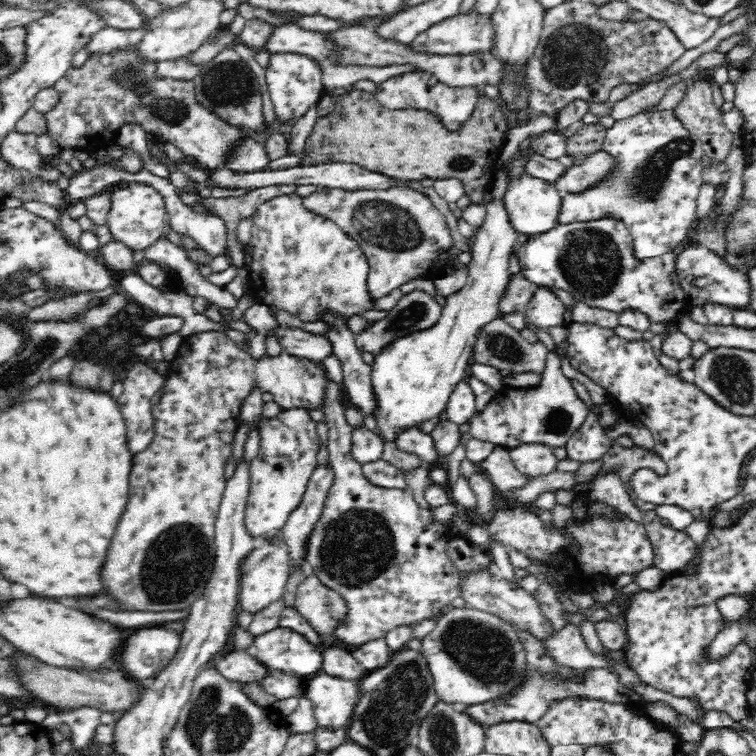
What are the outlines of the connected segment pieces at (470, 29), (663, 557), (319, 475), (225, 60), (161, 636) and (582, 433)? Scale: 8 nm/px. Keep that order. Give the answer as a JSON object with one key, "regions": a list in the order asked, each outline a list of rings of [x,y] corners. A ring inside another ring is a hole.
{"regions":[[[[470,12],[466,14],[458,13],[451,18],[434,24],[406,45],[412,53],[456,55],[490,51],[492,44],[494,44],[494,30],[491,24],[491,16],[481,16],[476,12]]],[[[655,511],[645,513],[641,529],[652,544],[655,568],[668,576],[678,576],[694,560],[696,543],[684,530],[663,529]]],[[[332,465],[317,466],[312,470],[302,501],[290,513],[285,525],[280,529],[290,551],[292,568],[298,566],[309,571],[307,555],[309,538],[322,514],[330,488],[334,484],[334,477]]],[[[224,49],[211,61],[205,63],[198,76],[193,78],[195,98],[202,107],[218,115],[228,124],[250,128],[262,134],[268,130],[268,126],[262,114],[262,90],[256,80],[258,78],[254,77],[250,66],[234,49]]],[[[164,628],[138,630],[126,640],[120,656],[123,670],[138,681],[155,677],[167,668],[181,643],[181,633]]],[[[589,411],[586,421],[572,434],[566,442],[567,459],[576,464],[588,464],[602,460],[612,447],[612,440],[605,434],[599,424],[598,413]]]]}

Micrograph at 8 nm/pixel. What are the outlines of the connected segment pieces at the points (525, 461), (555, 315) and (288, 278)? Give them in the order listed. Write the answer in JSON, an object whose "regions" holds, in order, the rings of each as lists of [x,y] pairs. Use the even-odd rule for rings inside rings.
{"regions":[[[[522,444],[509,449],[509,456],[516,471],[532,478],[556,471],[559,460],[553,448],[544,444]]],[[[539,287],[522,311],[530,323],[542,328],[566,326],[565,304],[550,289]]],[[[295,192],[267,200],[258,207],[251,220],[252,237],[249,245],[252,245],[252,264],[247,279],[258,302],[286,310],[304,322],[316,321],[318,312],[326,308],[348,317],[373,308],[375,299],[366,289],[368,263],[358,243],[349,238],[332,220],[308,210]]]]}

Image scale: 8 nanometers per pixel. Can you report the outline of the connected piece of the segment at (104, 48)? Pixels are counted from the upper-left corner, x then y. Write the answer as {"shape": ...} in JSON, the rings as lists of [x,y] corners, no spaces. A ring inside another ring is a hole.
{"shape":[[[102,28],[85,44],[86,50],[89,55],[130,50],[142,40],[145,30],[140,28],[140,30],[120,31],[118,28]]]}

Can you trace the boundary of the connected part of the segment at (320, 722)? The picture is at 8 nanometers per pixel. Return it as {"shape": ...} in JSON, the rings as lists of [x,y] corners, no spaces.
{"shape":[[[318,672],[303,685],[312,700],[317,729],[347,730],[361,697],[359,681]]]}

